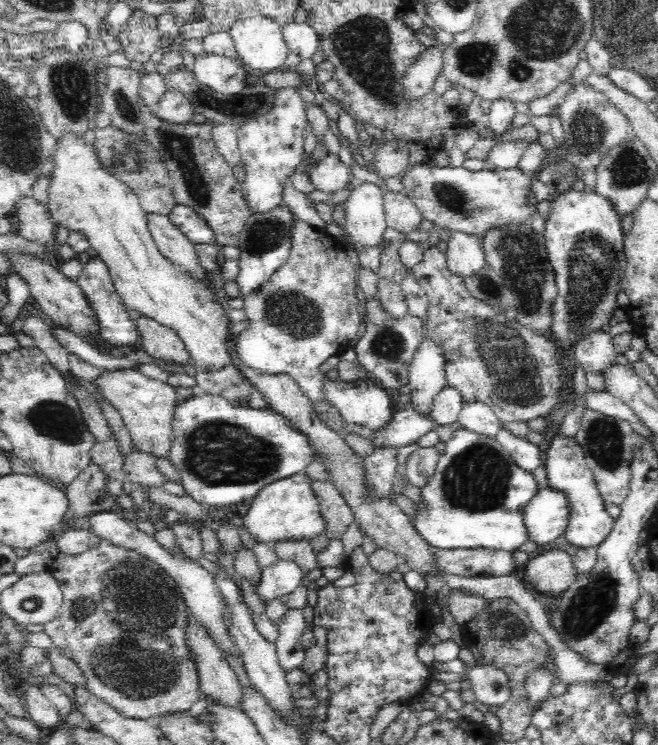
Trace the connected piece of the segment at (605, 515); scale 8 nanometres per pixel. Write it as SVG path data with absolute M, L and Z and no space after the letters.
M554 434L546 450L546 472L548 489L562 493L569 508L568 524L564 534L569 544L576 547L597 547L599 542L612 530L615 519L606 511L604 499L597 488L594 473L588 466L586 455L572 435Z

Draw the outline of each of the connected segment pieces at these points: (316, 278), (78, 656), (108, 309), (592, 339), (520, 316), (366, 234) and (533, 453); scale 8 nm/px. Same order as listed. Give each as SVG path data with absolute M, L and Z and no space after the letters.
M294 217L290 227L290 245L286 263L256 294L244 298L248 327L237 336L237 354L246 366L258 372L290 374L300 389L306 390L313 402L318 402L324 378L319 366L331 356L341 356L348 349L354 349L355 339L361 334L360 300L355 292L358 268L350 262L346 246L340 240L330 236L324 228L313 227L298 217Z
M92 536L88 550L74 556L61 552L50 571L52 576L60 583L60 588L63 592L63 603L57 610L54 620L44 625L44 632L52 640L53 645L56 645L68 657L73 658L80 669L82 669L87 679L87 684L84 685L87 690L90 690L97 698L108 703L109 706L120 711L127 718L152 720L152 718L168 714L168 712L190 710L193 702L198 701L201 692L195 662L191 658L190 651L187 649L185 638L183 637L183 628L189 618L189 612L178 583L159 564L152 562L152 560L137 552L118 548L103 540L103 538Z
M89 255L85 258L83 270L76 283L82 290L83 296L87 298L91 310L93 310L95 320L97 320L98 336L100 336L100 339L112 344L117 351L138 347L140 334L137 326L133 323L133 313L124 304L122 297L118 295L108 267L100 261L98 256Z
M598 330L581 341L575 349L575 364L582 374L596 374L604 379L604 372L616 366L616 355L612 338L608 332Z
M522 222L522 224L507 224L493 228L479 238L482 241L483 252L496 254L502 268L498 275L505 280L507 288L517 296L518 312L516 312L515 321L540 337L548 336L551 302L558 294L558 287L556 287L554 270L550 265L542 234L536 234L529 222Z
M363 182L350 194L345 208L346 231L357 247L380 248L384 246L385 222L383 194L377 184Z
M500 428L496 440L508 451L512 460L528 474L536 472L542 464L540 460L540 446L528 441L526 438L516 438Z

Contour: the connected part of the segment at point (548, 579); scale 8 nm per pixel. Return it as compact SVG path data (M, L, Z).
M555 546L531 555L524 565L525 578L541 595L556 598L570 588L576 576L574 557Z

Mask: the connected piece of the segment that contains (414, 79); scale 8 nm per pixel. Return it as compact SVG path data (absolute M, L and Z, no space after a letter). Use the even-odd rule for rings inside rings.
M428 47L414 66L406 70L402 83L406 85L406 96L419 97L434 88L434 82L443 68L443 51L437 47Z

